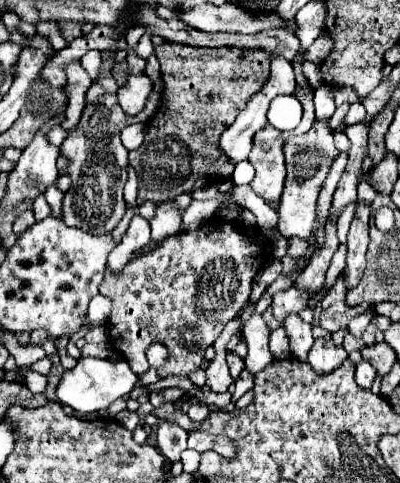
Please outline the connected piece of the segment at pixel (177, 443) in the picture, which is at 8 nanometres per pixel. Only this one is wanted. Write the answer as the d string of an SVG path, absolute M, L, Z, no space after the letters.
M169 421L157 425L157 447L165 459L179 461L181 453L187 449L187 431Z

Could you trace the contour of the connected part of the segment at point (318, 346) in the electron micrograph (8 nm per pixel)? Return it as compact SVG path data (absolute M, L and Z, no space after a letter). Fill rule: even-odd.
M331 337L317 339L309 351L309 363L319 373L331 373L345 361L345 357L347 357L347 351L343 347L337 347Z

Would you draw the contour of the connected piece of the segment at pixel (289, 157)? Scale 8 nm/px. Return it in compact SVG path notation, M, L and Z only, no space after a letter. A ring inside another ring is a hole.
M329 119L315 121L313 127L299 137L291 137L283 143L285 151L285 165L287 165L287 177L285 177L285 187L281 193L281 203L279 203L279 223L277 229L283 237L303 237L307 239L313 221L315 221L315 201L321 191L321 185L329 173L331 163L339 155L339 151L333 145L333 131L329 127Z

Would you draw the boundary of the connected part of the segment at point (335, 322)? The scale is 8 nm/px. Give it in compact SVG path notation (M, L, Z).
M337 301L337 303L333 303L331 307L327 307L327 309L319 315L319 327L325 329L325 331L329 331L329 333L335 333L335 331L347 327L349 321L351 321L351 317L361 315L361 313L365 313L367 309L369 309L367 303L359 303L359 305L351 307L351 305L347 305L345 301Z

